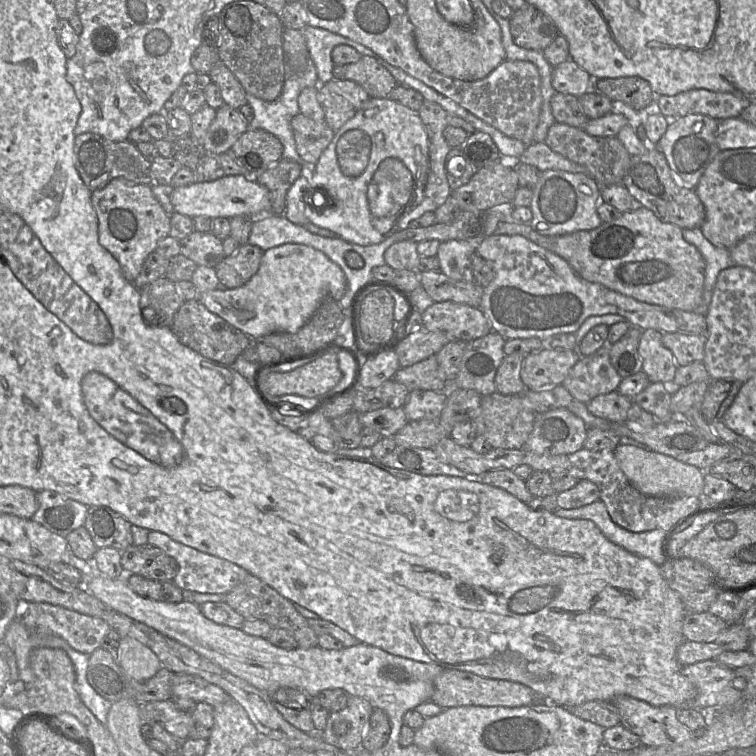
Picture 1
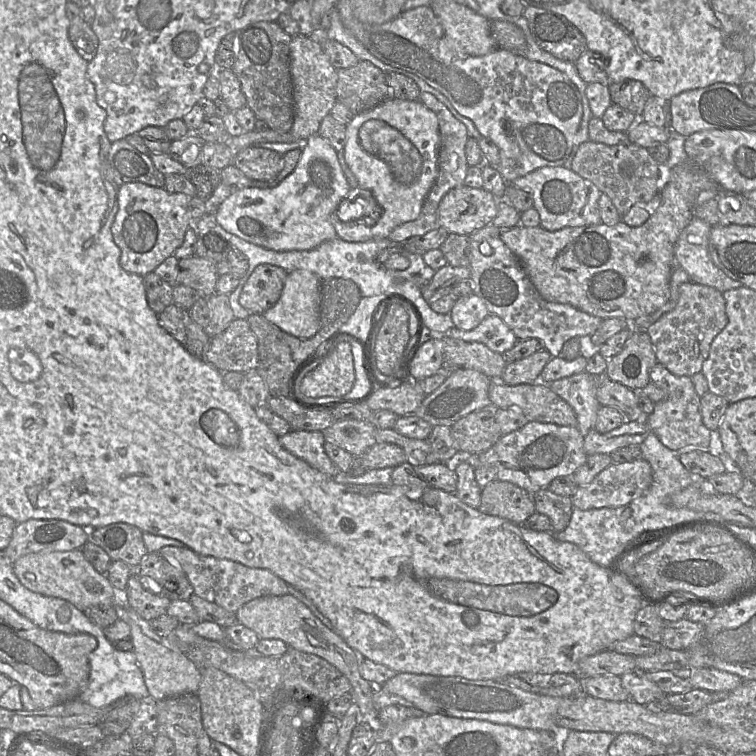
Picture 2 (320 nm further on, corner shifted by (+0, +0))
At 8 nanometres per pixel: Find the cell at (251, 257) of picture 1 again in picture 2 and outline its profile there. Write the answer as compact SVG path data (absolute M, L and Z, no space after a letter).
M258 265L242 288L240 305L250 314L263 314L279 300L287 274L278 266Z

